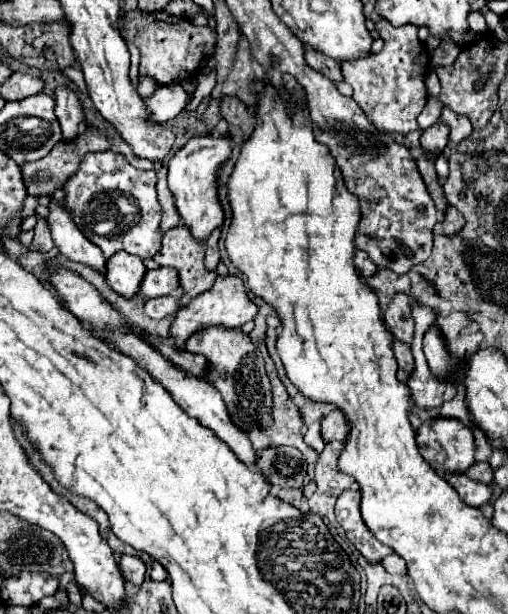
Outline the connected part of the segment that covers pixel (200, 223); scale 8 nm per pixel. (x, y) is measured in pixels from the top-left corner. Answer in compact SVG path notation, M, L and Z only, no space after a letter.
M191 139L185 147L181 147L171 159L169 159L169 189L175 197L175 207L181 215L183 225L193 233L197 241L205 241L213 229L217 229L223 223L223 209L217 199L217 185L215 185L215 173L217 167L227 161L231 155L231 147L227 139Z

